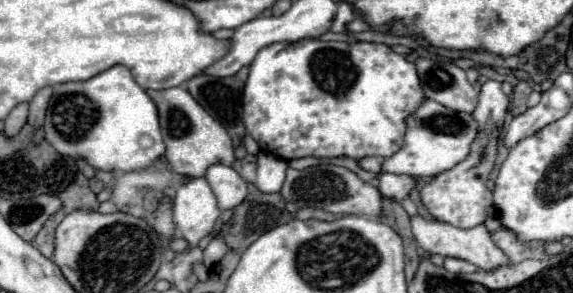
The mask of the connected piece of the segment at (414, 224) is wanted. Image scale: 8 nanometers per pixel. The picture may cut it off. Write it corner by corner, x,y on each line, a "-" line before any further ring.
415,215
415,217
411,217
411,231
413,231
413,237
419,243
419,247
429,255
465,259
465,261
477,265
483,271
511,263
505,257
505,253
491,241
491,235
485,229
485,225
477,225
477,227
471,227
471,229
459,229
459,227
453,227
453,225
443,223
443,221
429,221
421,215

